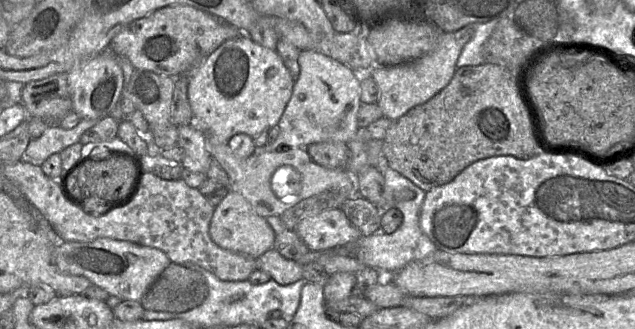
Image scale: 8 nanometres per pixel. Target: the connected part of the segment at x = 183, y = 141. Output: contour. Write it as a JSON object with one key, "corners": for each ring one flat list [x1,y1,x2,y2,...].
{"corners":[[191,125,179,126,177,144,183,149,181,164,185,169,202,174,209,170,213,159,208,152,205,135,201,131]]}

